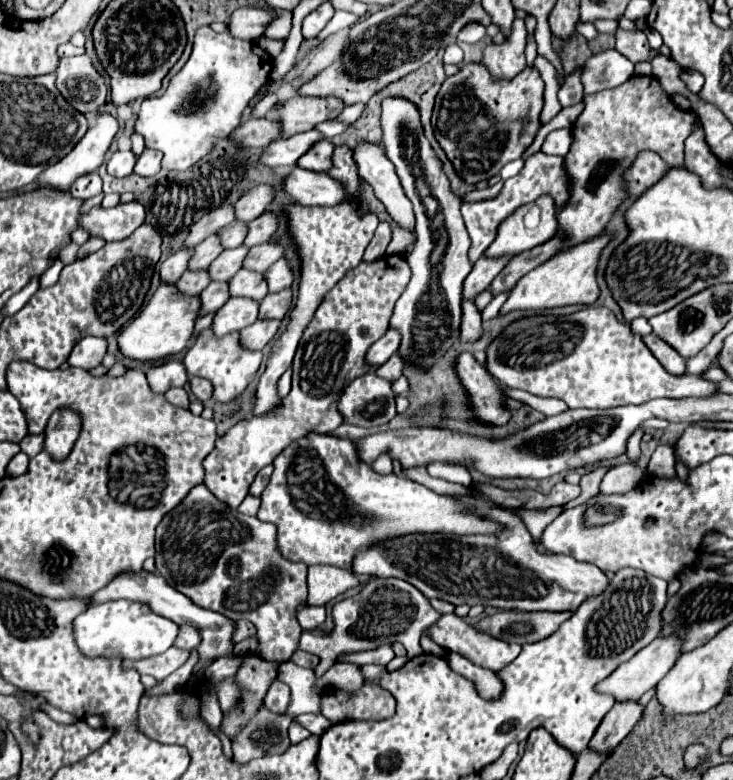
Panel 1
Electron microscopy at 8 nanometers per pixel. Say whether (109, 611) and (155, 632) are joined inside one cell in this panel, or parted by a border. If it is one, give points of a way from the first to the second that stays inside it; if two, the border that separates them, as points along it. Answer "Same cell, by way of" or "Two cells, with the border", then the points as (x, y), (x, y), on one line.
Same cell, by way of (132, 628)

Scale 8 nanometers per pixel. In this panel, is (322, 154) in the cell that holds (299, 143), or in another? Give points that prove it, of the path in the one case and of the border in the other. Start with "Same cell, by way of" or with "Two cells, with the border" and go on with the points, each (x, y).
Two cells, with the border (297, 164), (304, 154), (307, 154), (318, 142), (325, 139)

